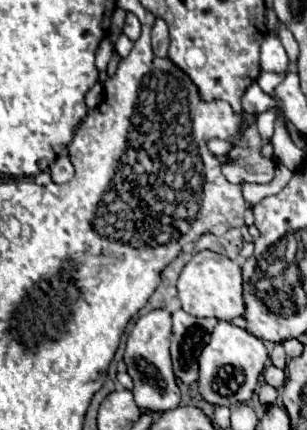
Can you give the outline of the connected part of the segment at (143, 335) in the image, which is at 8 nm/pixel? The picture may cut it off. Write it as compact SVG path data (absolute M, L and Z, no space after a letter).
M156 309L142 315L126 341L124 363L128 367L128 375L134 381L132 393L136 405L140 409L148 409L152 413L162 413L168 409L176 409L180 403L180 389L176 385L176 375L170 361L170 333L172 333L172 319L166 309Z

